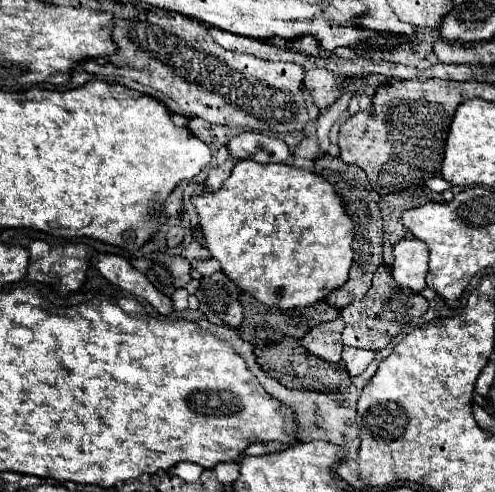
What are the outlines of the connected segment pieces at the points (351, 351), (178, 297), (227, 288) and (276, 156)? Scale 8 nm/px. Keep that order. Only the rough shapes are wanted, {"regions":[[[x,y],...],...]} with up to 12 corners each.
{"regions":[[[344,347],[342,359],[350,377],[360,375],[376,351]],[[177,289],[170,296],[175,311],[188,309],[189,293]],[[224,273],[202,277],[196,297],[210,323],[240,327],[238,287]],[[252,131],[232,137],[234,159],[284,163],[284,141]]]}

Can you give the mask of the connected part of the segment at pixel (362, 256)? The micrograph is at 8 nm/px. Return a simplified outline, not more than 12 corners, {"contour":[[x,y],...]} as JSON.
{"contour":[[340,157],[316,159],[354,219],[350,279],[324,301],[344,309],[364,297],[382,263],[380,195]]}

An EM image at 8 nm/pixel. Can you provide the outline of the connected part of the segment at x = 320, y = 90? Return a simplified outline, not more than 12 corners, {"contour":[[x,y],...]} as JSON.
{"contour":[[310,69],[304,87],[324,113],[340,97],[344,75]]}

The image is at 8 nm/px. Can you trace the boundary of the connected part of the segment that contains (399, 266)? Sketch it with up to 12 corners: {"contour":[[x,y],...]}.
{"contour":[[420,239],[394,245],[394,279],[420,293],[428,247]]}

